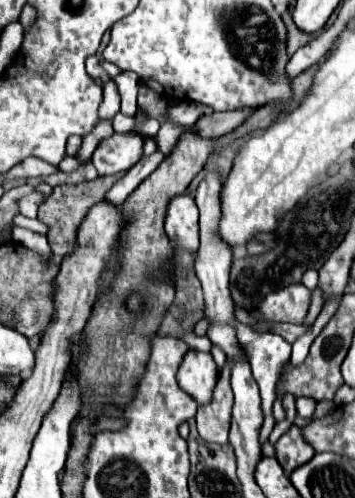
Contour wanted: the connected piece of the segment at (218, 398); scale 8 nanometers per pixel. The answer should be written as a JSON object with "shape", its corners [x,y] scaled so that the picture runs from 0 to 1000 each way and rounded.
{"shape":[[[651,723],[634,727],[617,767],[600,783],[600,799],[583,815],[555,819],[555,863],[572,884],[606,892],[639,892],[645,871],[645,843],[656,819],[656,787],[645,771],[651,755]]]}

